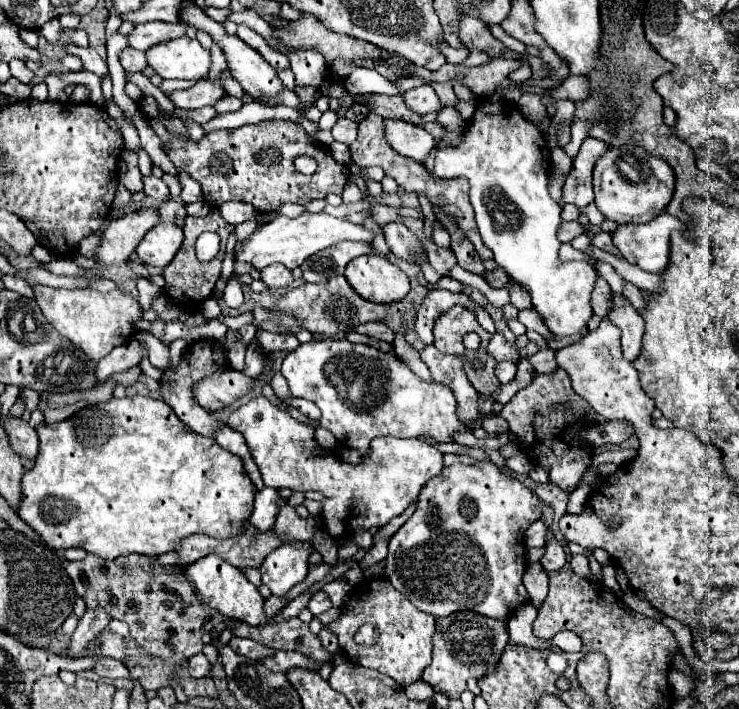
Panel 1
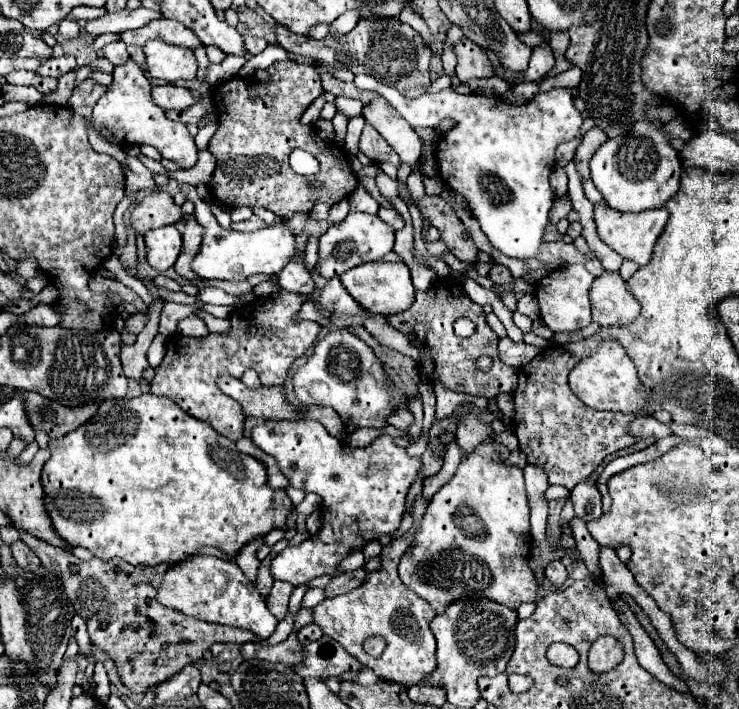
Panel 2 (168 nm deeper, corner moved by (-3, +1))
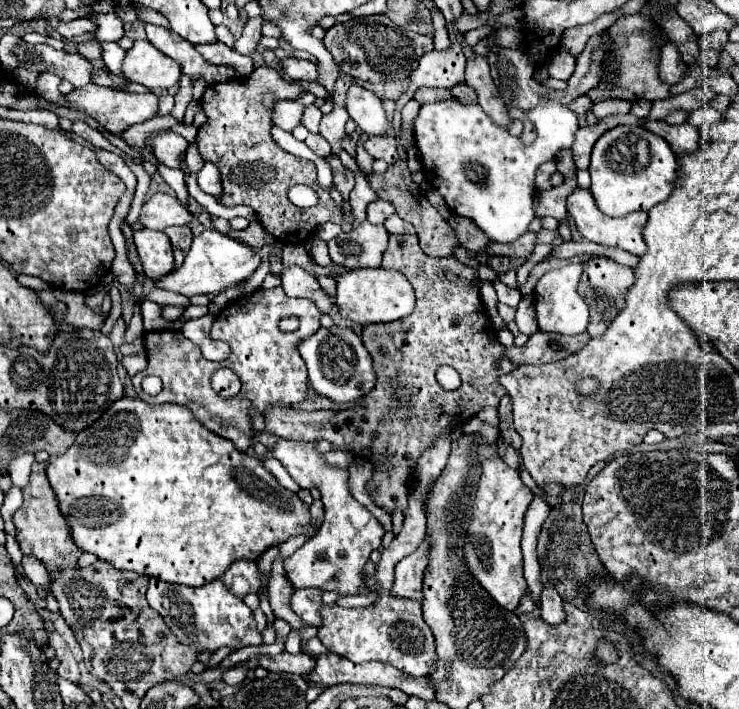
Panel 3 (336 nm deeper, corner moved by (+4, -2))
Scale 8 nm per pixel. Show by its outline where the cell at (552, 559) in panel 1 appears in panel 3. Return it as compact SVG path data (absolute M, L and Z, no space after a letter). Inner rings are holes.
M543 588L541 594L541 618L547 624L561 624L565 620L563 600L555 588Z

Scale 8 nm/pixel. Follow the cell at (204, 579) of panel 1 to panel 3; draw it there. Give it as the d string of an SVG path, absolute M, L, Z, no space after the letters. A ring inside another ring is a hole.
M151 578L147 588L147 602L155 612L161 614L161 618L177 636L177 640L181 644L191 646L197 654L213 654L221 646L239 650L245 646L263 644L263 638L255 628L251 610L243 600L233 596L221 580L213 580L205 586L193 588Z

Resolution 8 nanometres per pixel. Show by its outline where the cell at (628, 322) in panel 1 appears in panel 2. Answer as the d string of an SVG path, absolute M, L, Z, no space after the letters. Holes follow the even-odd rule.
M604 273L594 279L592 317L602 327L626 327L640 317L640 303L618 273Z

